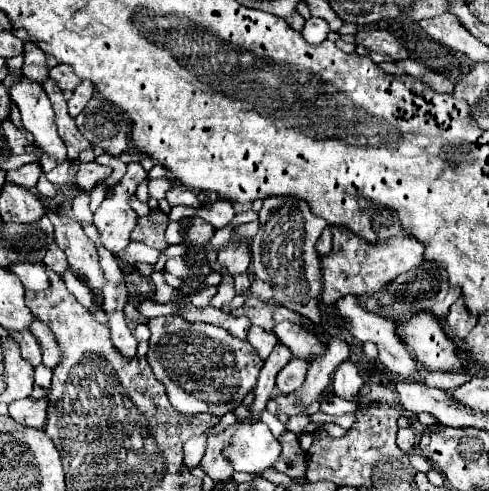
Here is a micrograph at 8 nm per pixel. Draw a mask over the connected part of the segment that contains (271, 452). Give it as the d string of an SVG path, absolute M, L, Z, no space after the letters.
M265 422L241 426L223 450L237 472L261 472L273 468L281 456L281 444Z

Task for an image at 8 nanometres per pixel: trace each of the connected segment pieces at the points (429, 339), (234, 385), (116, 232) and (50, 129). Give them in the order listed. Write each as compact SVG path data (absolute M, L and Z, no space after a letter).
M421 312L407 322L397 322L401 338L405 338L409 350L417 362L431 370L463 370L465 360L455 354L453 340L449 340L441 328L441 322L429 312Z
M159 316L147 322L151 330L147 360L155 378L165 384L169 402L187 414L209 412L221 416L241 404L257 382L263 360L245 340L233 338L227 330L209 324L191 324L181 316Z
M129 162L125 176L111 186L109 196L93 214L93 224L97 226L105 248L111 252L121 252L129 244L129 236L137 226L137 214L129 206L129 200L135 196L135 190L143 180L147 180L147 172L141 164Z
M19 78L19 84L11 90L11 98L21 110L23 126L33 134L37 148L43 154L55 158L57 164L65 162L67 150L63 140L57 134L53 122L53 108L43 88L35 82L29 82L27 78Z

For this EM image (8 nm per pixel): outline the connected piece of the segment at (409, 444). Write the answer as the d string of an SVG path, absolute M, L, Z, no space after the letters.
M401 428L397 432L397 444L403 452L409 452L413 446L415 446L415 432L413 428Z

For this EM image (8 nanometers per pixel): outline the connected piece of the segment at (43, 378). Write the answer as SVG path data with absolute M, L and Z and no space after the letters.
M39 364L39 366L35 368L35 384L43 386L43 388L49 388L49 384L51 384L51 372L53 372L51 368Z

